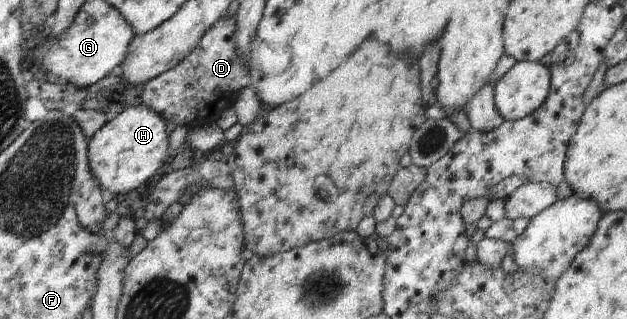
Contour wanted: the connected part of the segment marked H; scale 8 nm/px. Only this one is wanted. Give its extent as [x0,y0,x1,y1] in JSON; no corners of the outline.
[88,105,168,198]

